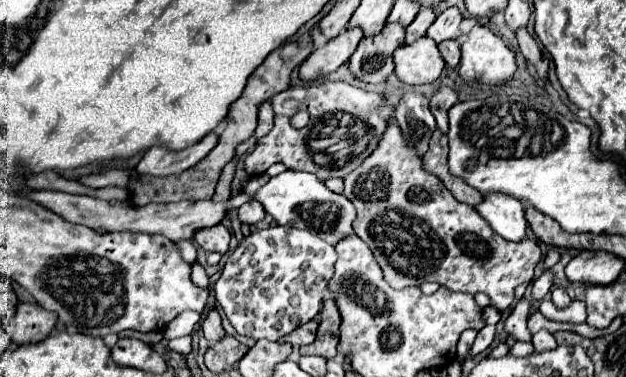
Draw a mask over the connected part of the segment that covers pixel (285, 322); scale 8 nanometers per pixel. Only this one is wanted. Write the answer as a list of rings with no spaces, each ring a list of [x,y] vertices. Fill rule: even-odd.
[[[293,225],[267,227],[247,235],[225,261],[223,273],[213,287],[215,299],[239,335],[247,335],[257,341],[259,339],[279,341],[283,335],[291,333],[295,327],[307,323],[319,313],[321,293],[325,291],[333,275],[335,259],[337,259],[335,249],[305,229],[297,229]]]

